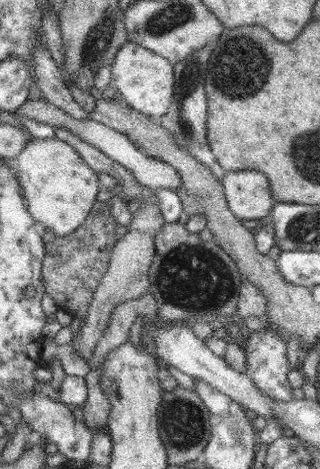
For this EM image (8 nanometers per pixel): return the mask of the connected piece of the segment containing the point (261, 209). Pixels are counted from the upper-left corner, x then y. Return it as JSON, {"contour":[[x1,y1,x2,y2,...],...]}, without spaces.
{"contour":[[256,170,226,171,220,182,230,211,242,220,259,220,272,211,275,200,268,178]]}

